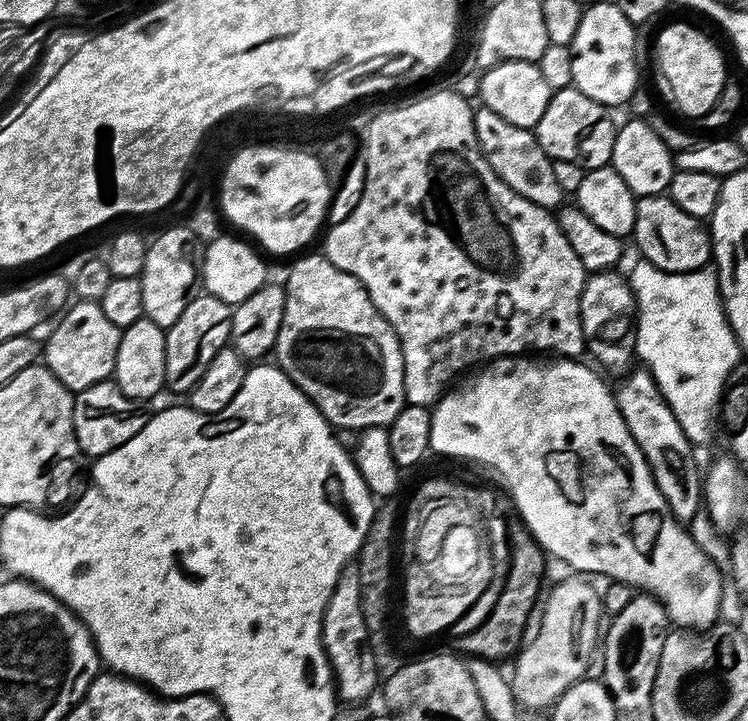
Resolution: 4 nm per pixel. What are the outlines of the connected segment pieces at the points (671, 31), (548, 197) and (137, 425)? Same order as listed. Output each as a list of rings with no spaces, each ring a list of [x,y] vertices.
[[[668,24],[657,34],[656,72],[660,75],[660,88],[668,99],[667,107],[673,113],[681,112],[693,118],[705,116],[711,110],[730,76],[719,46],[692,24]]]
[[[479,105],[474,110],[473,116],[479,148],[495,173],[512,190],[540,208],[557,209],[563,203],[561,200],[564,199],[564,193],[555,179],[552,160],[539,146],[535,133],[531,129],[510,125],[510,122],[484,105]]]
[[[115,382],[95,384],[74,396],[74,434],[85,457],[95,458],[102,454],[110,454],[122,442],[130,442],[142,426],[146,426],[150,412],[141,401],[126,398]]]

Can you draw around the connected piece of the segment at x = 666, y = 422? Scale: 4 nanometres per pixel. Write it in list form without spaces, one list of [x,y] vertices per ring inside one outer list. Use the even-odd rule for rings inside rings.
[[[645,368],[629,371],[624,382],[615,391],[616,405],[626,422],[630,434],[634,434],[634,442],[638,442],[638,450],[646,458],[652,471],[658,490],[662,490],[662,498],[670,506],[677,520],[689,522],[696,516],[696,511],[702,508],[702,472],[696,469],[694,446],[686,438],[682,426],[678,426],[678,418],[674,418],[669,404],[662,398],[657,383]]]

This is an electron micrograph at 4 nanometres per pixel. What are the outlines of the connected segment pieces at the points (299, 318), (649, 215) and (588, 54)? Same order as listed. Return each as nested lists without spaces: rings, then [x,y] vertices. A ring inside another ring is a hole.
[[[323,254],[303,256],[289,270],[284,284],[286,310],[282,314],[282,330],[278,330],[276,339],[275,363],[337,429],[387,428],[406,406],[400,339],[386,318],[382,318],[374,302],[370,302],[370,294],[366,294],[364,287],[353,276],[346,274],[346,270],[338,270],[338,266],[334,266]]]
[[[666,194],[637,199],[631,239],[636,240],[639,255],[658,266],[658,270],[693,272],[712,260],[712,237],[705,221],[694,218],[694,214],[686,214],[686,210]]]
[[[614,2],[608,4],[588,4],[582,14],[582,22],[578,22],[578,34],[574,34],[571,42],[574,74],[572,82],[575,88],[582,90],[586,98],[594,98],[594,102],[604,105],[609,110],[616,110],[619,104],[627,105],[638,86],[636,80],[636,32],[637,29],[618,10]]]

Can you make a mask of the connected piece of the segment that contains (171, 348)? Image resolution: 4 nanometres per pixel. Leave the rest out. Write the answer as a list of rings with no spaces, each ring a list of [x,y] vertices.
[[[207,294],[193,295],[188,301],[186,310],[178,314],[178,322],[170,326],[164,333],[166,338],[166,378],[167,391],[187,394],[202,378],[206,366],[210,366],[210,358],[218,354],[228,343],[233,305],[222,302]]]

